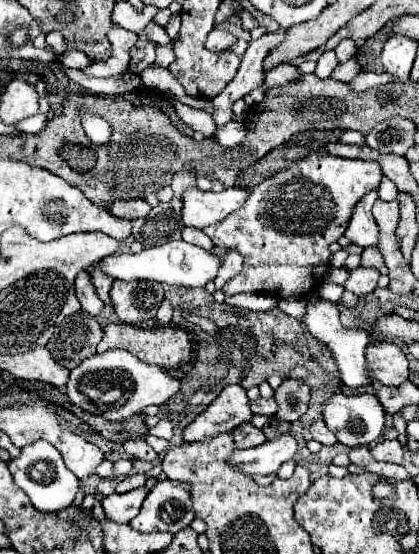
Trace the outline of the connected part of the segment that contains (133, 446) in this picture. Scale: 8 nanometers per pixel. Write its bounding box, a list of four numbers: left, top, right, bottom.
[123,437,157,463]

